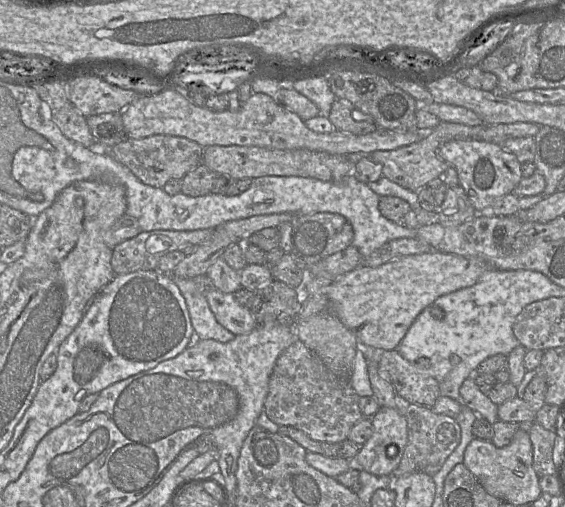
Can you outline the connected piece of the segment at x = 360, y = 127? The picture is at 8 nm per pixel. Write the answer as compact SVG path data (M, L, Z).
M335 98L328 118L335 130L355 135L364 135L378 127L374 119L351 105L347 100Z

